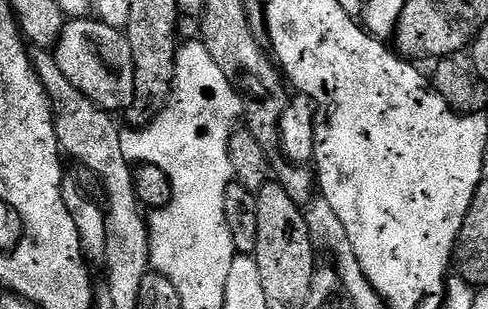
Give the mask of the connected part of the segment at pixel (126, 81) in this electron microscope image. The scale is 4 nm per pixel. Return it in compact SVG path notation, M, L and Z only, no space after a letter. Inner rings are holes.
M87 16L67 21L62 35L52 48L60 72L68 76L72 83L88 100L92 100L101 110L125 111L132 104L134 96L134 65L132 48L128 48L125 33L117 26L99 22L97 17Z

